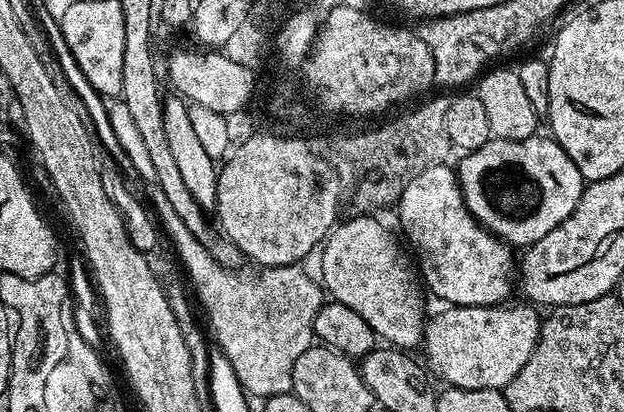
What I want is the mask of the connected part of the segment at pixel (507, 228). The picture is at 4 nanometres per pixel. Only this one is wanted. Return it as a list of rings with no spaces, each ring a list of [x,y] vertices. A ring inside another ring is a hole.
[[[535,136],[528,140],[500,140],[491,137],[482,147],[463,153],[458,166],[456,165],[458,183],[468,212],[488,233],[496,235],[511,248],[531,246],[536,240],[548,236],[552,228],[568,220],[584,189],[580,168],[576,168],[576,164],[568,160],[568,152],[564,152],[564,148],[560,148],[553,137],[542,137]]]

